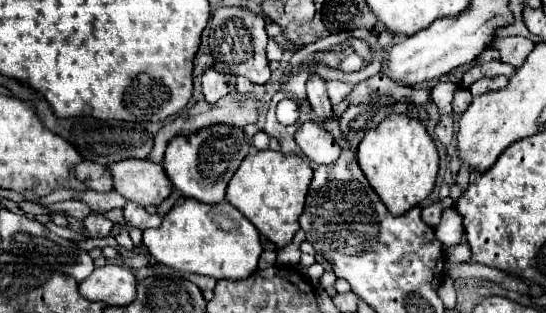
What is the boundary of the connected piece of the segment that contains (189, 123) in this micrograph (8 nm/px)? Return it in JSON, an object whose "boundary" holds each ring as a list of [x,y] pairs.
{"boundary":[[[245,95],[225,97],[225,99],[219,99],[217,103],[207,103],[205,99],[201,99],[185,115],[179,115],[175,119],[167,121],[159,129],[159,133],[155,135],[155,145],[153,145],[153,151],[151,151],[149,159],[155,161],[155,163],[161,163],[163,155],[165,155],[165,147],[167,147],[171,137],[175,137],[175,135],[191,135],[191,133],[199,131],[201,127],[209,127],[213,123],[227,123],[227,125],[235,125],[235,127],[245,127],[249,123],[257,123],[257,99],[255,97],[245,97]]]}

